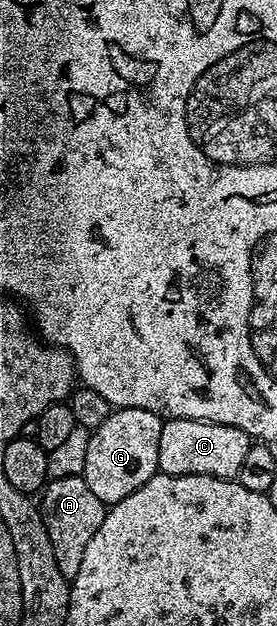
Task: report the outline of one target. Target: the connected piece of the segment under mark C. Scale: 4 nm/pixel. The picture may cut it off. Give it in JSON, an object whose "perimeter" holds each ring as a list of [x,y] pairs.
{"perimeter":[[[170,418],[164,422],[162,436],[158,436],[158,470],[161,474],[197,474],[235,479],[242,468],[242,460],[246,460],[246,452],[250,452],[252,443],[253,439],[249,438],[246,432],[242,432],[242,428],[193,418]]]}

